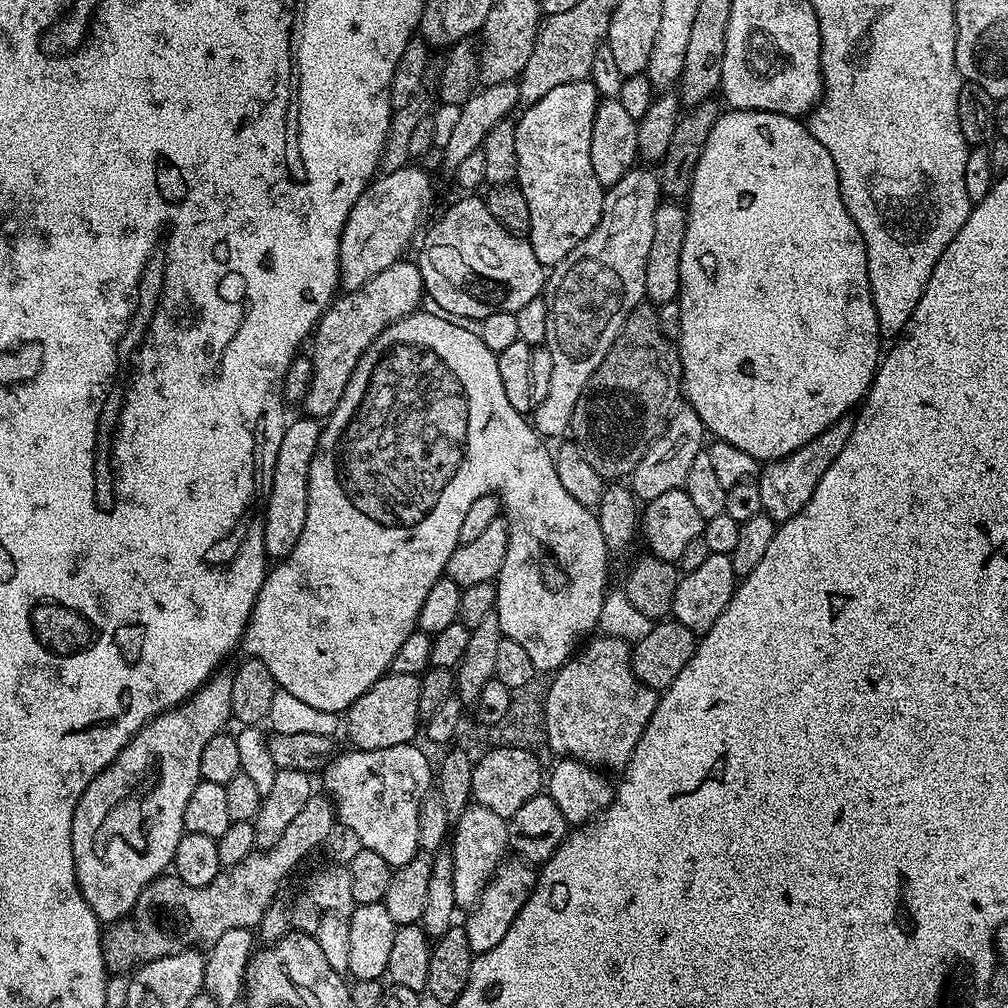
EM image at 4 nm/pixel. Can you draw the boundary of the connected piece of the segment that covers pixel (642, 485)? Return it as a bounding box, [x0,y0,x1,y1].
[630,406,706,502]

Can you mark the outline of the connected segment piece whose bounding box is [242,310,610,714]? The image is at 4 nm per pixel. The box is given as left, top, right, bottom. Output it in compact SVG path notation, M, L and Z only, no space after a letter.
M424 311L411 312L410 315L386 326L386 330L382 330L372 340L362 358L358 358L346 382L346 390L342 390L338 406L326 417L320 430L318 446L310 462L306 526L302 526L298 546L294 546L291 554L275 565L276 569L273 572L271 569L265 575L248 625L244 627L243 655L266 662L270 674L274 674L277 689L294 694L294 698L314 706L314 710L347 713L349 706L358 698L362 698L362 694L366 694L366 690L370 690L370 686L374 686L374 682L381 680L391 669L394 654L398 654L402 642L406 642L406 637L411 632L417 631L418 610L422 610L422 602L426 602L430 586L434 586L434 582L438 582L445 575L450 554L454 554L457 544L460 543L462 518L466 510L470 510L475 500L489 494L500 497L502 516L508 526L506 559L495 583L495 614L505 639L525 647L530 662L533 662L538 672L554 672L573 655L581 643L580 637L599 625L602 602L608 592L606 578L610 549L606 546L605 536L602 534L595 511L582 506L582 502L575 498L570 498L570 494L558 478L553 453L550 448L548 452L547 446L544 445L547 443L526 419L525 413L510 406L510 401L506 399L506 389L502 386L502 378L498 375L496 353L488 349L480 335L470 334L469 331L454 326L448 321L447 315Z

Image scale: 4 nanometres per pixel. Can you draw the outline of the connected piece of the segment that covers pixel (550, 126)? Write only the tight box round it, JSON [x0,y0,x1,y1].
[515,79,605,266]

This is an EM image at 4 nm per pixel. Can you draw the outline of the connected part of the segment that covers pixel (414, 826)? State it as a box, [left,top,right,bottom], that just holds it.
[322,743,434,870]

